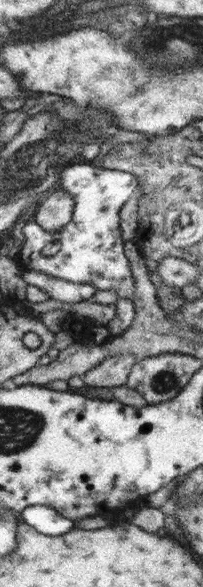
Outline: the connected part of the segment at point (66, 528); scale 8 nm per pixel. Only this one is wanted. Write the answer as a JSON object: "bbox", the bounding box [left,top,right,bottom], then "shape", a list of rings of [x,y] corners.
{"bbox":[21,505,77,535],"shape":[[[47,505],[32,506],[21,514],[23,521],[36,527],[45,535],[67,535],[69,531],[77,528],[76,521],[63,516],[59,511]]]}

